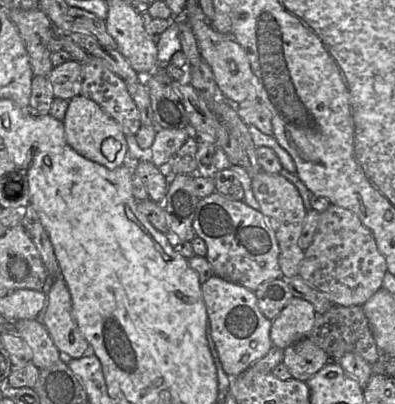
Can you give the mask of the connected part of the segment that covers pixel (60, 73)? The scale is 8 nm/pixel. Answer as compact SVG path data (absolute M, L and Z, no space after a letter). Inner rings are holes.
M69 60L53 67L47 75L55 98L70 100L80 95L82 85L81 63Z

